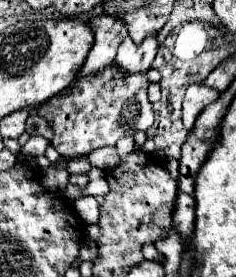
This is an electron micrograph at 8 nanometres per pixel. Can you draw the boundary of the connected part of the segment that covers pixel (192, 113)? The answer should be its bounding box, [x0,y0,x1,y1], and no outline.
[182,85,220,129]

